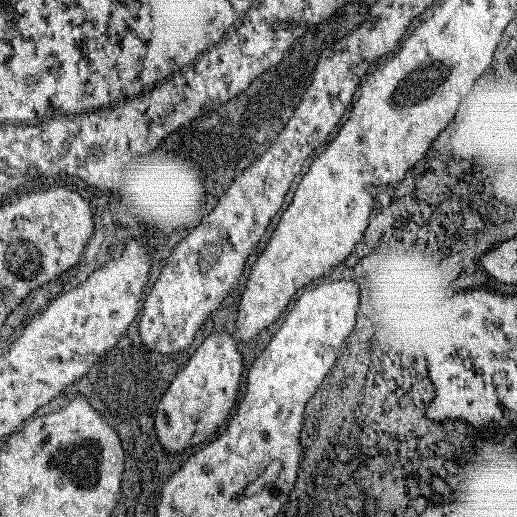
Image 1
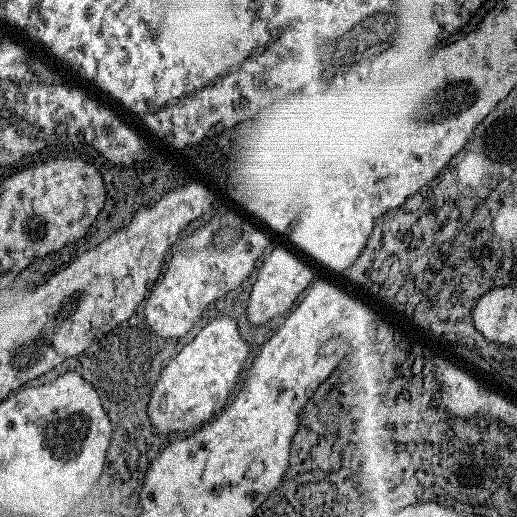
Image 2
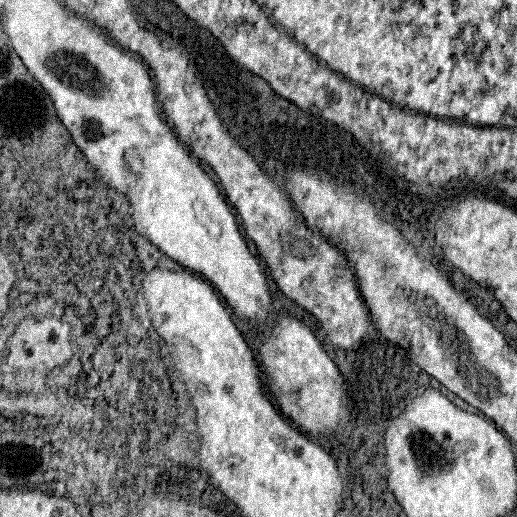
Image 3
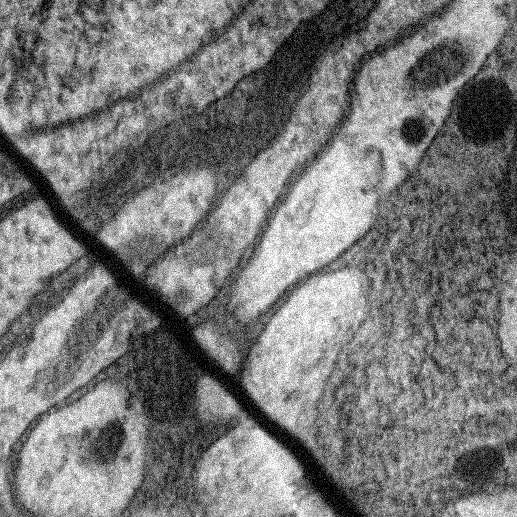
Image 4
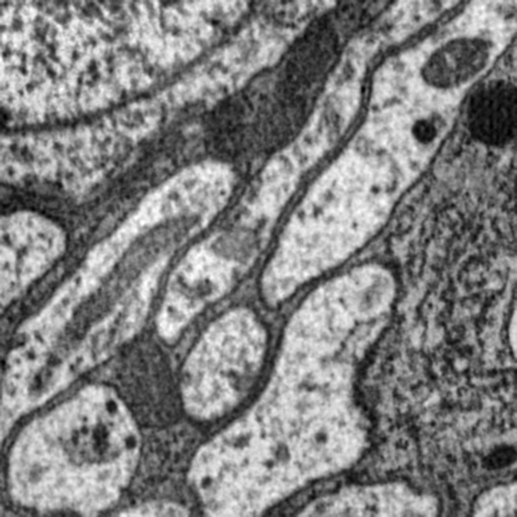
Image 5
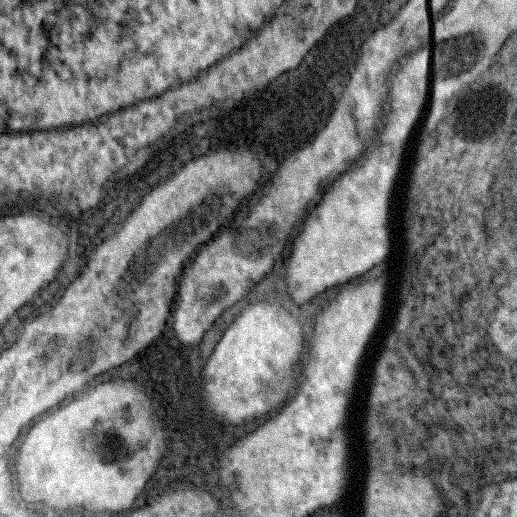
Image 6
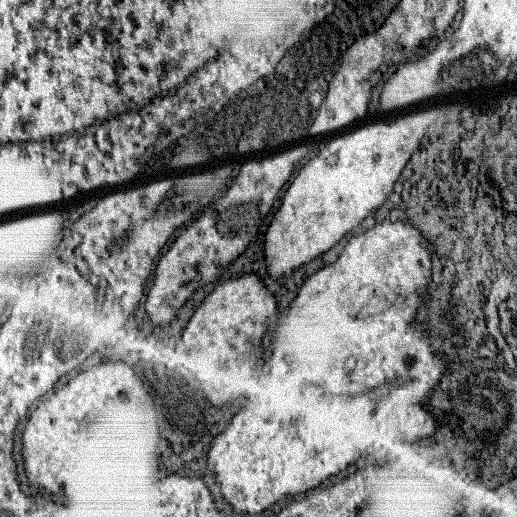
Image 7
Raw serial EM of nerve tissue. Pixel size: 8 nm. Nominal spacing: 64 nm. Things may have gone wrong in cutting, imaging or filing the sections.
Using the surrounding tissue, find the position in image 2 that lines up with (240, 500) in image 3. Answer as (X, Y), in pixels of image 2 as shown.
(251, 503)

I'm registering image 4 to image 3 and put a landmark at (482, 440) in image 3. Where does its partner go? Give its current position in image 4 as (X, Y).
(50, 436)

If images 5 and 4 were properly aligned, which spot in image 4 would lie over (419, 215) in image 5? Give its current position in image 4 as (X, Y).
(407, 215)

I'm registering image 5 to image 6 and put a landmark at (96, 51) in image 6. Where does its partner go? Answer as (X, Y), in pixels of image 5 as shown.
(87, 50)

